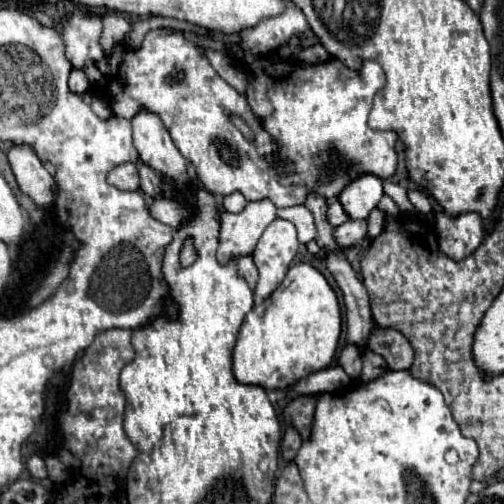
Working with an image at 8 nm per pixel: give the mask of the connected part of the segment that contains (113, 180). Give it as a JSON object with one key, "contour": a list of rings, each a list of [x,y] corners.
{"contour":[[[119,164],[109,172],[109,184],[117,186],[119,190],[139,190],[139,170],[135,164]]]}

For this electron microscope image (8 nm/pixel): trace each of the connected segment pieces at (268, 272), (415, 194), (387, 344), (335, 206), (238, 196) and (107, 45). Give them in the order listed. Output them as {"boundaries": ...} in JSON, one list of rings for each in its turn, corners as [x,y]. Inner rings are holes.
{"boundaries":[[[[275,218],[263,236],[259,238],[257,248],[253,250],[253,262],[259,270],[259,280],[255,294],[259,298],[269,298],[271,292],[283,282],[289,264],[293,262],[299,248],[295,226],[289,220]]],[[[410,190],[408,191],[407,196],[409,196],[409,200],[411,204],[415,206],[415,210],[417,212],[423,212],[423,214],[429,214],[433,208],[431,208],[431,200],[429,200],[429,196],[425,194],[425,192],[421,192],[421,190]]],[[[375,326],[369,334],[367,348],[371,348],[375,354],[383,356],[391,370],[407,370],[413,362],[411,344],[407,342],[407,338],[403,334],[399,334],[393,328]]],[[[333,202],[333,204],[329,206],[329,210],[327,210],[327,220],[331,222],[333,228],[337,228],[337,226],[341,226],[343,222],[347,222],[349,218],[347,218],[343,206],[341,206],[339,202]]],[[[233,192],[233,194],[223,198],[223,208],[227,212],[241,212],[245,206],[247,206],[247,200],[243,198],[241,192]]],[[[105,12],[103,14],[103,36],[101,36],[101,46],[109,52],[115,42],[123,40],[125,34],[131,30],[131,22],[125,20],[121,14],[115,12]]]]}

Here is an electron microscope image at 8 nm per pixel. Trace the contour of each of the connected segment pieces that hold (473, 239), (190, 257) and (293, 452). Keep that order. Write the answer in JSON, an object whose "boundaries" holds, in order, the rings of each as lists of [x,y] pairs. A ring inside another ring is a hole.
{"boundaries":[[[[437,212],[437,242],[439,250],[455,262],[471,256],[479,242],[483,242],[483,222],[475,212],[461,214],[459,218],[449,218],[445,212]]],[[[187,238],[185,244],[183,244],[183,250],[181,250],[181,266],[191,266],[197,258],[197,252],[195,252],[195,246],[193,246],[193,240]]],[[[289,426],[289,428],[285,430],[285,434],[283,434],[283,442],[281,442],[281,456],[283,456],[283,460],[291,462],[291,460],[297,456],[301,444],[303,444],[303,440],[301,440],[299,432],[297,432],[295,428]]]]}

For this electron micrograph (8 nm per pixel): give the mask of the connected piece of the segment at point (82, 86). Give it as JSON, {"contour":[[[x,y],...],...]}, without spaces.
{"contour":[[[71,70],[69,86],[71,86],[73,94],[85,94],[89,90],[89,82],[87,82],[85,72],[83,70]]]}

